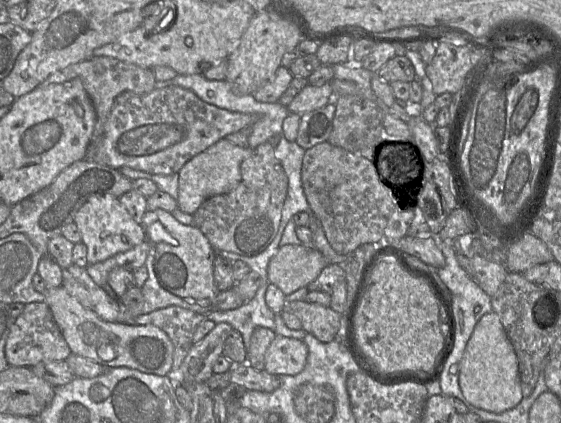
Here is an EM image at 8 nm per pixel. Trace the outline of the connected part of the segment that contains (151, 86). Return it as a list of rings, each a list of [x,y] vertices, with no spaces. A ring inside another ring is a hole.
[[[100,56],[91,57],[88,60],[80,61],[58,70],[49,75],[40,86],[61,84],[75,78],[79,78],[82,81],[96,112],[96,123],[84,158],[94,161],[96,147],[99,146],[99,143],[103,143],[104,125],[110,115],[115,98],[127,91],[132,91],[139,95],[149,94],[155,89],[156,79],[153,70],[150,68],[140,67],[108,56]]]

